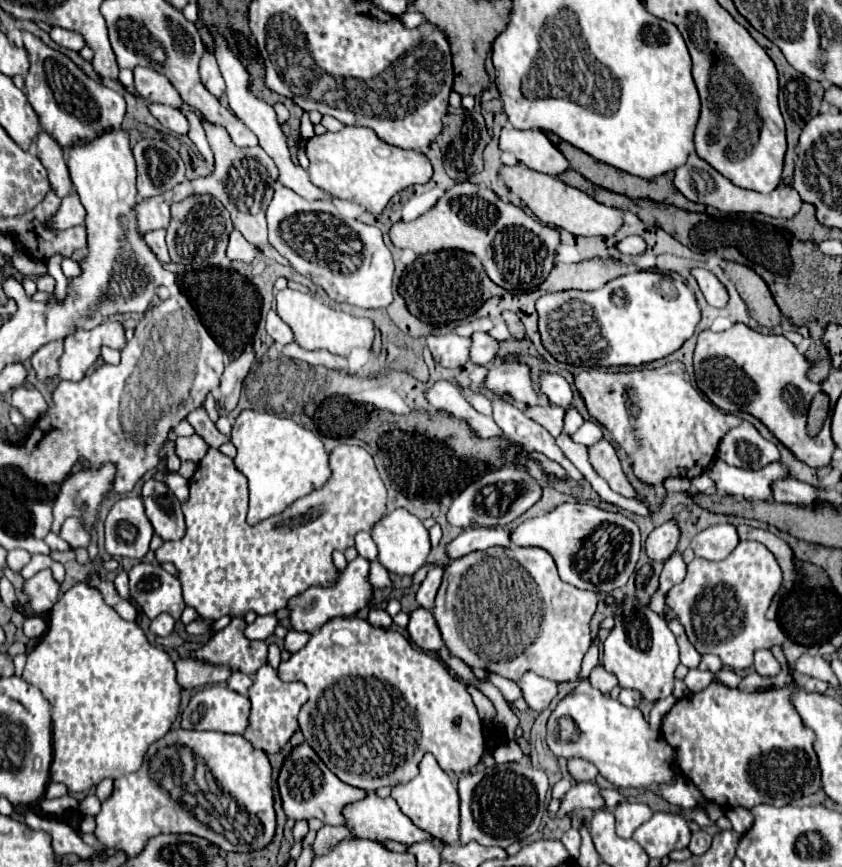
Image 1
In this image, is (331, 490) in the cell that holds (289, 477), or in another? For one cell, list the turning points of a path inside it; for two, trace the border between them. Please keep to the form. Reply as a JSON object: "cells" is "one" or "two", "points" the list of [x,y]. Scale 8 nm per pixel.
{"cells":"two","points":[[297,500],[300,497],[305,497],[308,493],[312,493],[314,489],[322,487],[330,478],[330,475],[332,475],[331,470]]}

